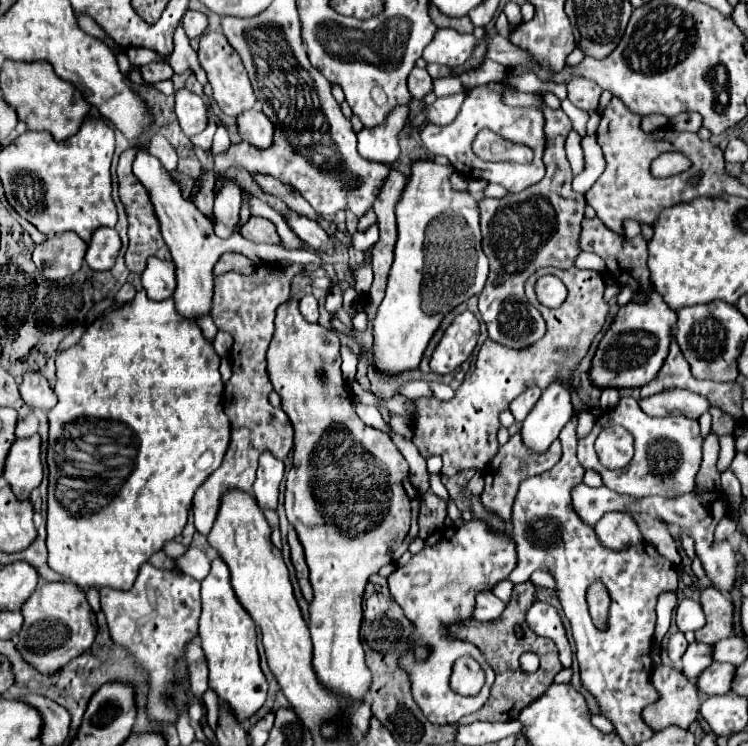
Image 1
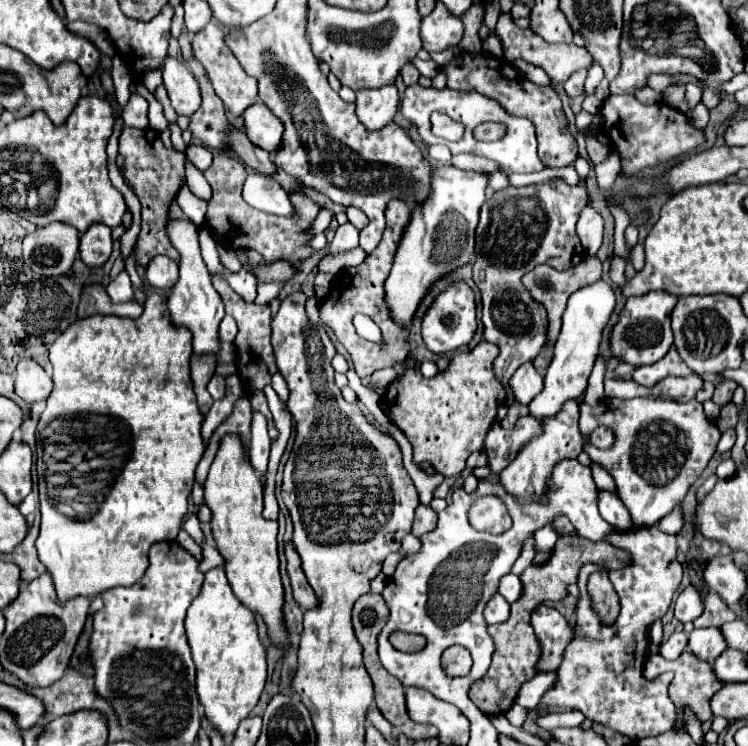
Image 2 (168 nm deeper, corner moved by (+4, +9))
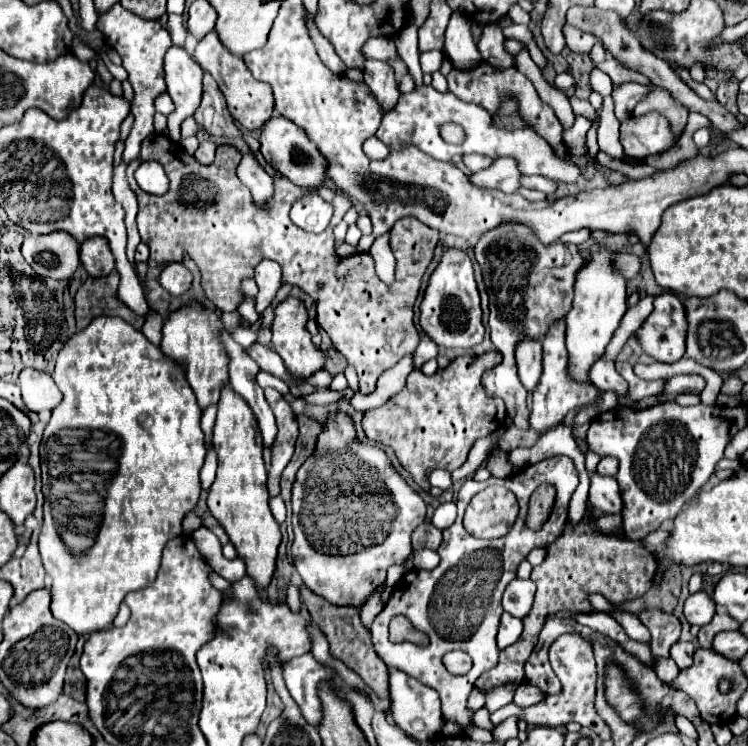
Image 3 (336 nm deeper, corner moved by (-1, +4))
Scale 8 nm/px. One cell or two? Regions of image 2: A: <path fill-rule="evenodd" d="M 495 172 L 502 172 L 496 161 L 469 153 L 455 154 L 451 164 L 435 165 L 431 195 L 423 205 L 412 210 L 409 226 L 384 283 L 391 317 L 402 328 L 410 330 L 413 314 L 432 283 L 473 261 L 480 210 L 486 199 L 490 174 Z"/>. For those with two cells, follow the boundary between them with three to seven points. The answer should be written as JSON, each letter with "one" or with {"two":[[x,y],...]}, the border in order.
{"A":{"two":[[451,163],[460,168],[483,171],[489,174]]}}

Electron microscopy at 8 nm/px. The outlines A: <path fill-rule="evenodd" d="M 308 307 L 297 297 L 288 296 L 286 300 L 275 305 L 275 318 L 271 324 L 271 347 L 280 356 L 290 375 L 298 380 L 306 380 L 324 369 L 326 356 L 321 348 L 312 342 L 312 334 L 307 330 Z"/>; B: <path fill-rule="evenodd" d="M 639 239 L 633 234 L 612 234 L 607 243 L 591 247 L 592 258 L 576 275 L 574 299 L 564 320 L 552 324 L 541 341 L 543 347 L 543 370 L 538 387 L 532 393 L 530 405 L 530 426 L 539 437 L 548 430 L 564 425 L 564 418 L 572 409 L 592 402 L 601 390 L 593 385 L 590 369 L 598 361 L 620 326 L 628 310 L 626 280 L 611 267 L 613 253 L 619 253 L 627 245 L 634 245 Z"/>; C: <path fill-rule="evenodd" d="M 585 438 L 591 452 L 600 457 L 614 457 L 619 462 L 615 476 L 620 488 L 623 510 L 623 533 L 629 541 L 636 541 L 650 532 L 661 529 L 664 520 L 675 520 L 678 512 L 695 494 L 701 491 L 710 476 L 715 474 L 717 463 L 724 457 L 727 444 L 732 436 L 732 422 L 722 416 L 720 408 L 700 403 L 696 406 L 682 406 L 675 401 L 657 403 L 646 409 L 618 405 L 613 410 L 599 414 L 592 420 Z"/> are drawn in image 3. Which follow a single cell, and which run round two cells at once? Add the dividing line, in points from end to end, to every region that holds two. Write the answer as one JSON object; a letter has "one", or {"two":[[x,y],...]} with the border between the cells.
{"A":"one","B":{"two":[[564,320],[564,342],[568,355],[566,374],[574,381],[592,385]]},"C":"one"}

